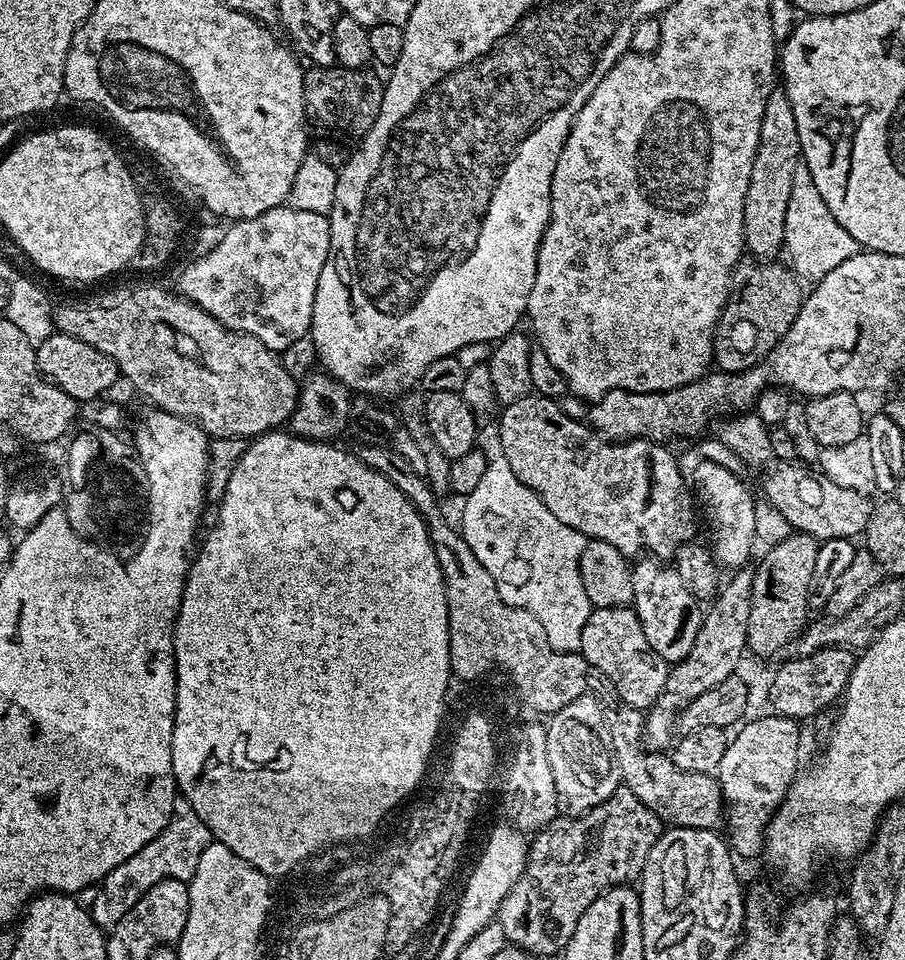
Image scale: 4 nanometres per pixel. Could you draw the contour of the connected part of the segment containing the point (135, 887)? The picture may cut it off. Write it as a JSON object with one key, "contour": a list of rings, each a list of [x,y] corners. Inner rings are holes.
{"contour":[[[177,798],[170,822],[162,830],[162,834],[146,842],[146,846],[142,846],[138,854],[126,858],[122,866],[110,870],[110,874],[106,874],[106,878],[100,881],[95,889],[96,897],[90,903],[92,921],[101,930],[111,930],[120,921],[122,914],[126,914],[128,908],[134,906],[134,902],[138,902],[138,898],[142,898],[146,890],[150,890],[150,886],[163,880],[191,880],[194,870],[198,870],[198,858],[202,858],[202,850],[206,850],[206,846],[211,843],[212,832],[206,822],[202,822],[202,818],[194,814],[194,806]]]}

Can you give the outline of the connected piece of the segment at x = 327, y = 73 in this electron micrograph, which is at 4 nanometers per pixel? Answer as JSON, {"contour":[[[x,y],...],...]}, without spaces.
{"contour":[[[312,66],[304,74],[304,115],[320,128],[328,132],[337,132],[340,136],[363,138],[378,110],[382,106],[381,81],[376,81],[368,70],[342,68],[339,66]]]}

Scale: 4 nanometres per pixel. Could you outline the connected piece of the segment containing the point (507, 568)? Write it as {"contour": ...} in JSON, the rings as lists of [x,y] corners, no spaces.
{"contour":[[[502,454],[497,455],[496,460],[495,458],[489,459],[485,473],[478,481],[478,486],[474,487],[473,492],[466,497],[463,504],[464,513],[460,516],[460,524],[458,520],[459,531],[462,533],[464,541],[470,546],[470,550],[474,550],[474,558],[478,558],[478,562],[482,562],[482,566],[486,566],[490,578],[494,578],[498,594],[502,594],[502,598],[510,606],[518,606],[522,610],[534,614],[534,618],[538,618],[538,622],[542,622],[542,630],[546,630],[546,638],[550,638],[550,646],[554,646],[554,650],[579,652],[582,626],[586,626],[586,618],[593,610],[590,598],[586,598],[586,589],[582,587],[582,574],[580,573],[580,555],[584,549],[586,537],[578,530],[566,526],[566,522],[558,522],[558,518],[554,518],[554,514],[550,514],[550,510],[546,510],[546,506],[538,498],[538,494],[534,494],[534,490],[530,490],[522,482],[518,482],[518,474],[514,474],[514,470],[510,470],[510,462],[506,462],[506,458]]]}

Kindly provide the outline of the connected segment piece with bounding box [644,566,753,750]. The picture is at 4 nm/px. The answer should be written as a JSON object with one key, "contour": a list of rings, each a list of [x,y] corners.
{"contour":[[[748,566],[737,568],[731,573],[732,581],[729,584],[727,581],[707,605],[698,638],[694,638],[694,646],[690,646],[690,654],[671,665],[662,694],[647,709],[644,718],[644,742],[649,749],[667,749],[673,743],[672,728],[674,732],[680,711],[694,698],[698,698],[698,694],[704,694],[706,690],[718,686],[718,682],[726,682],[726,678],[737,675],[739,668],[736,667],[740,659],[746,656],[748,646],[752,574],[753,569]]]}

